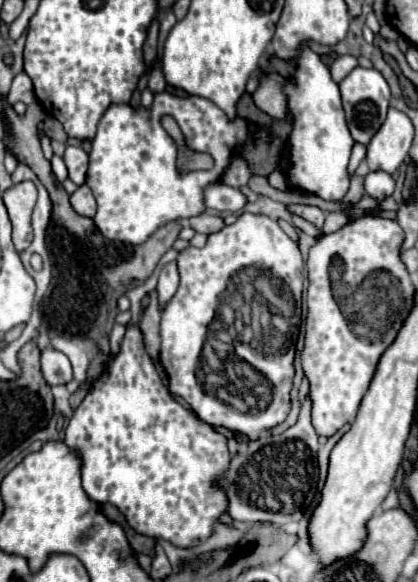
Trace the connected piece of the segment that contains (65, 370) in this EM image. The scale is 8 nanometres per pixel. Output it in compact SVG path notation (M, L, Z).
M48 347L42 351L40 359L42 359L44 379L50 385L66 385L72 381L72 363L64 353Z

